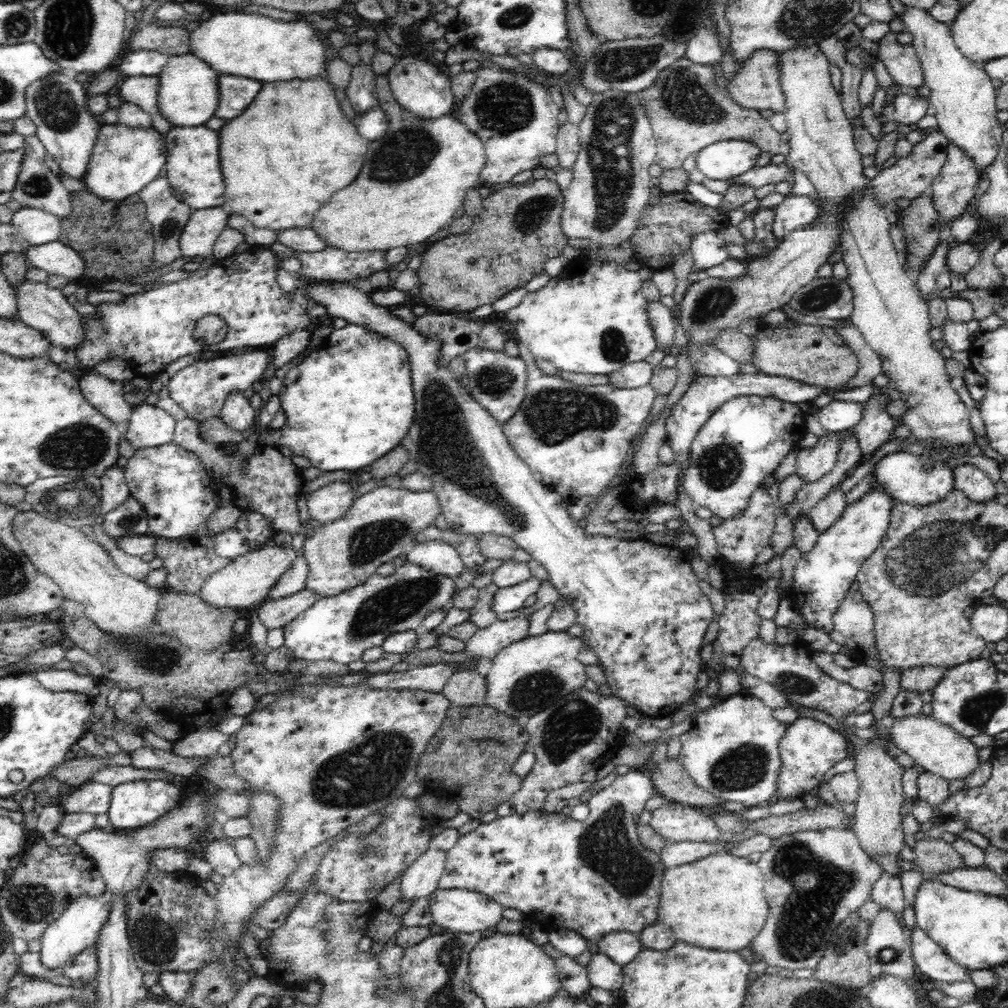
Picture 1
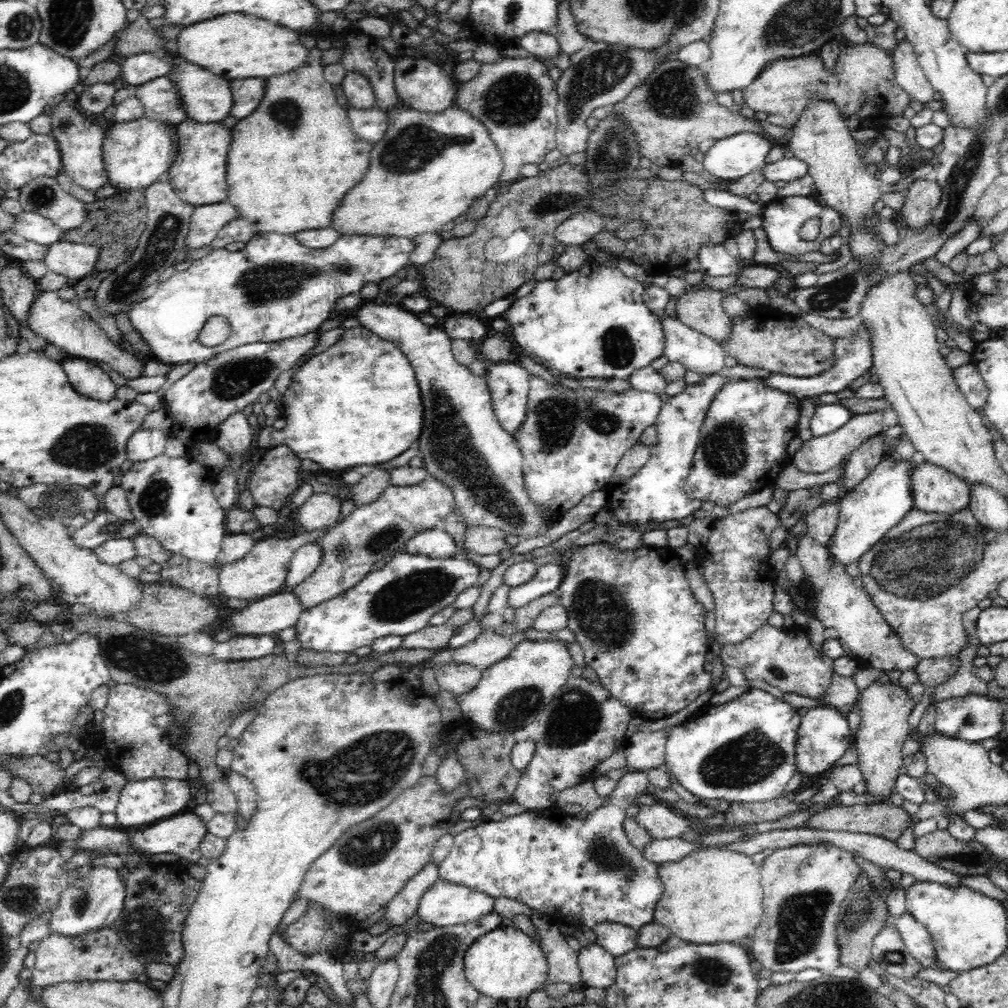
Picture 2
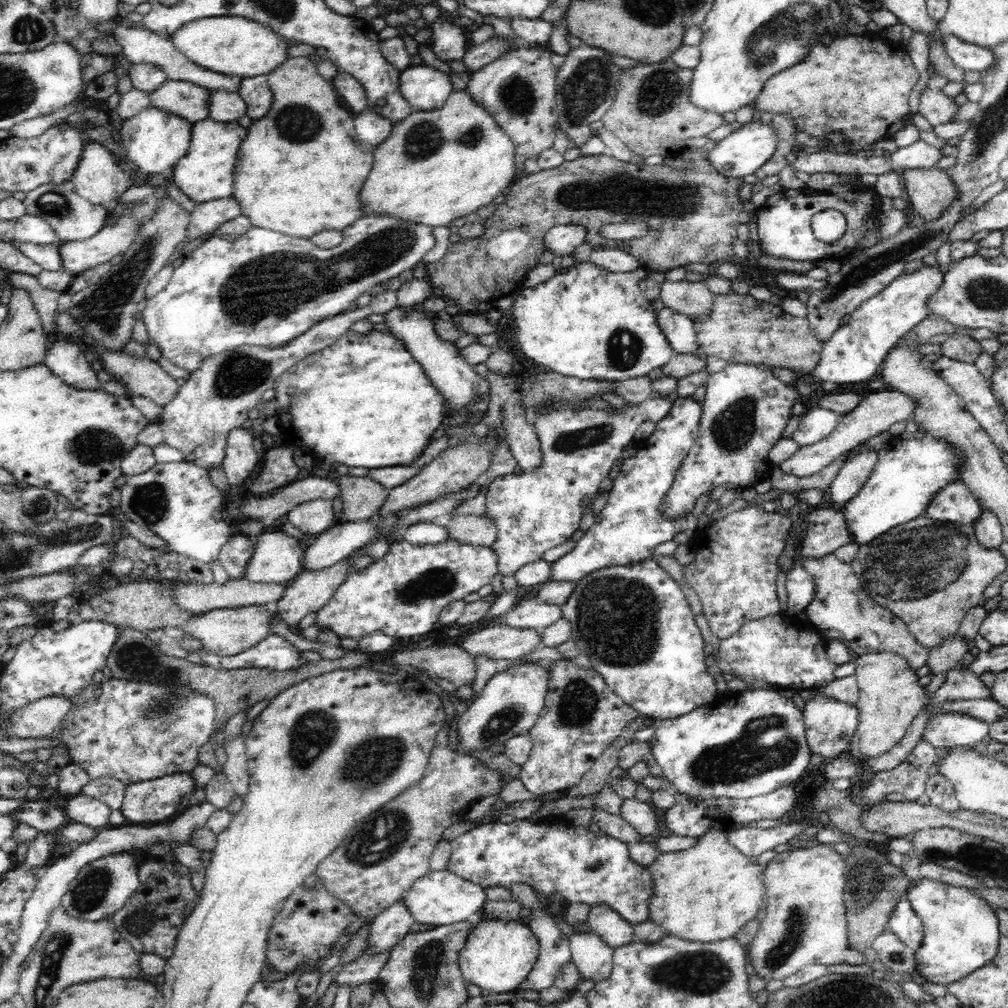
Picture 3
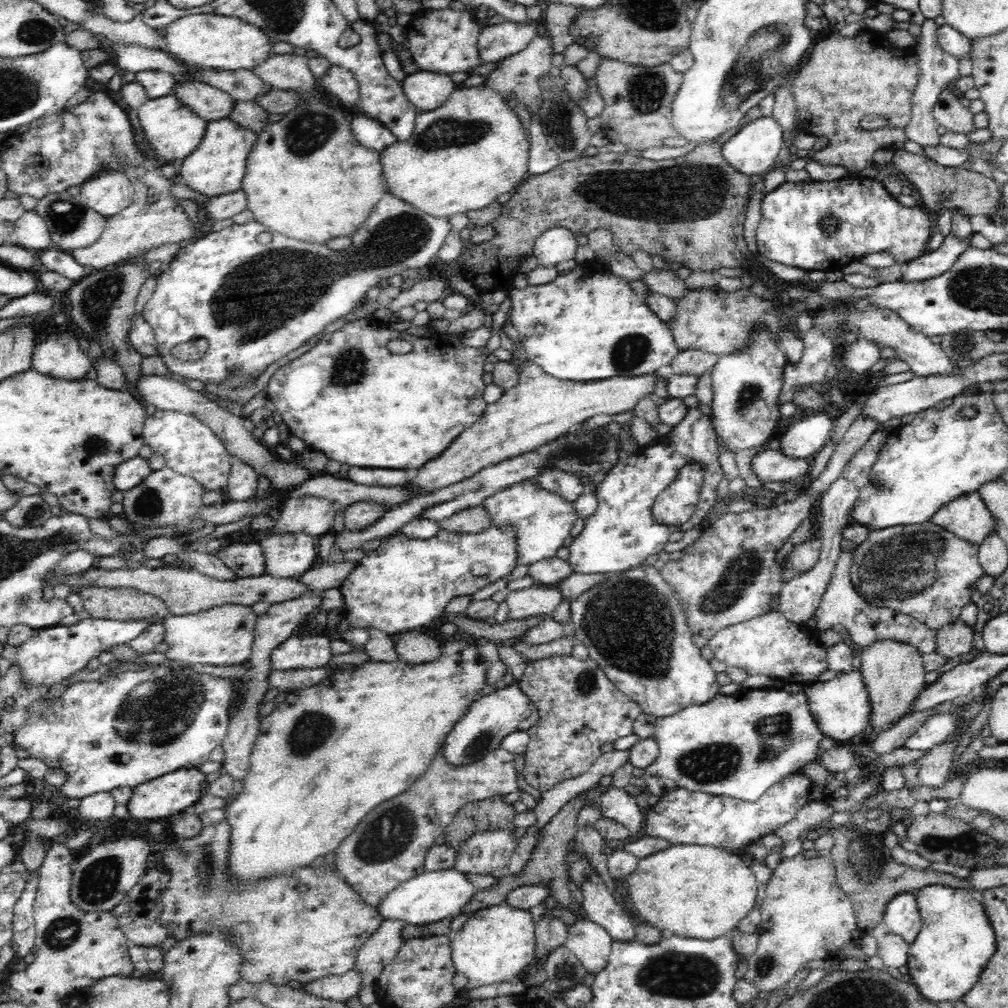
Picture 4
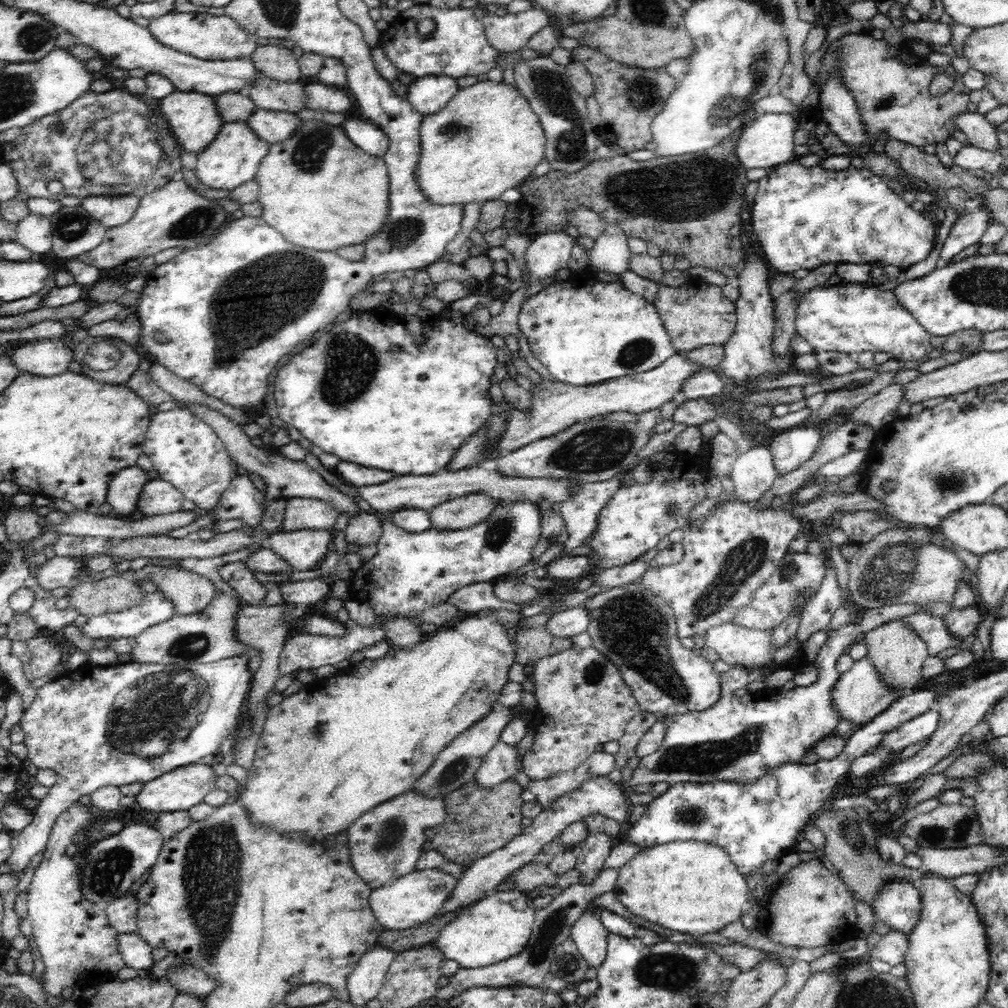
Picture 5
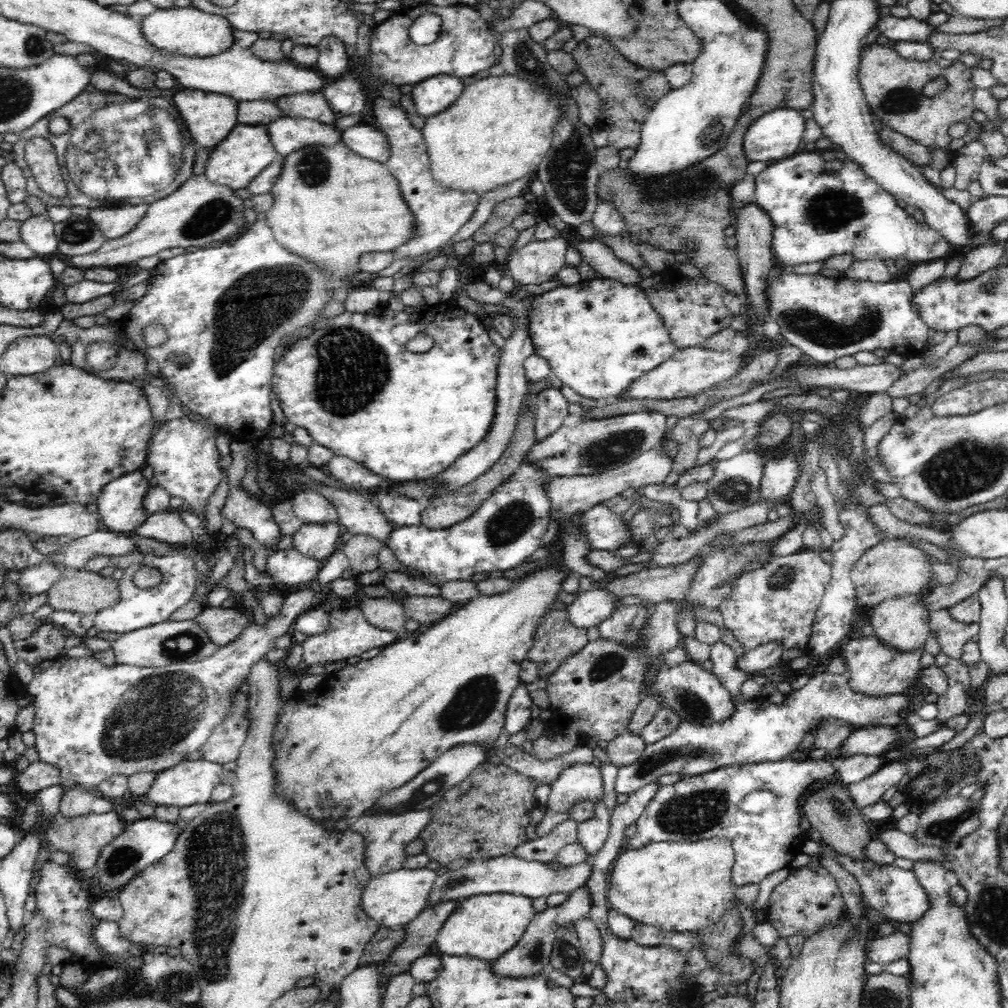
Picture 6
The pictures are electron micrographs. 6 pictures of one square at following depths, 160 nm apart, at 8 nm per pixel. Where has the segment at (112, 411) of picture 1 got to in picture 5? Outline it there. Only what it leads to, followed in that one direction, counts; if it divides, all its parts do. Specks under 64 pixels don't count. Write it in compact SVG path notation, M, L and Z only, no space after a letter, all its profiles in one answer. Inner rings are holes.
M64 339L36 340L21 344L10 354L10 362L21 372L36 376L58 376L74 360L73 347Z

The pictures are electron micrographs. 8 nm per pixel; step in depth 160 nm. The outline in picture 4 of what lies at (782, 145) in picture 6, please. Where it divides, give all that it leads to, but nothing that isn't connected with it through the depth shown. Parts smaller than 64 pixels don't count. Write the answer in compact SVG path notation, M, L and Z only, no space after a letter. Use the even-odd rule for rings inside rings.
M772 116L743 125L723 144L724 160L736 171L752 176L766 174L774 166L783 145L783 130Z

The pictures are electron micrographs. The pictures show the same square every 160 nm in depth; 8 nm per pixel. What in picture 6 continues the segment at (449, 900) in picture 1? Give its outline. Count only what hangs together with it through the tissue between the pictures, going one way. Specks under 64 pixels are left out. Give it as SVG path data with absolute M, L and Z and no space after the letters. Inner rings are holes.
M402 867L371 876L366 882L366 888L362 890L362 910L380 928L404 929L405 925L425 911L436 876L436 871L426 867L414 870Z

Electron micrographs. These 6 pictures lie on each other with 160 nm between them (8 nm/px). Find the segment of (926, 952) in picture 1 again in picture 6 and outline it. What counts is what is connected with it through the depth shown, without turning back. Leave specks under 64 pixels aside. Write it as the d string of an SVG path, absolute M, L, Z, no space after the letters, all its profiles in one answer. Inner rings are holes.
M806 838L804 844L802 844L801 852L808 854L809 856L813 854L829 856L840 863L842 867L852 873L856 880L858 880L863 894L862 897L867 904L871 908L878 910L878 912L884 918L888 919L888 921L891 920L898 923L912 924L928 912L930 903L927 892L920 886L915 872L912 869L905 870L894 864L879 865L868 859L854 860L849 856L842 856L841 854L834 852L831 849L831 846L824 841L816 843L816 841L812 841L810 838Z

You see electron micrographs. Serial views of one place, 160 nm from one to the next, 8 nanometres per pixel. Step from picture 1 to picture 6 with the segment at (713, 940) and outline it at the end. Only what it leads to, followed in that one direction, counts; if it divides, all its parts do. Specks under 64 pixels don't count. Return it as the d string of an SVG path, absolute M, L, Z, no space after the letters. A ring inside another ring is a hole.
M714 837L701 841L653 842L638 849L625 849L611 866L609 877L609 906L636 923L658 928L668 935L710 927L720 917L734 898L736 885L732 882L735 852L726 839Z

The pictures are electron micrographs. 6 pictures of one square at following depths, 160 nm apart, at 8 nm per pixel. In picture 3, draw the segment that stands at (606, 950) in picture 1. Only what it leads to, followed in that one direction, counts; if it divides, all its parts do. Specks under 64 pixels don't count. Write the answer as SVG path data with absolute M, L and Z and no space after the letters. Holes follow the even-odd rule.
M605 904L592 906L587 922L592 933L600 936L602 941L612 949L633 942L634 926Z

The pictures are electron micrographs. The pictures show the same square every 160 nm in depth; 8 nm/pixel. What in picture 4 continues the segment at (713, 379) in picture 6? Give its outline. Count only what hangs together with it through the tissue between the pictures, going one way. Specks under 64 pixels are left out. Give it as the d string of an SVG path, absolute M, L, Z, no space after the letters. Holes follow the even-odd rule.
M529 360L519 374L518 382L504 390L496 402L487 404L482 416L466 428L442 456L418 469L418 474L407 483L408 487L413 492L431 493L474 476L488 466L534 451L536 446L540 448L572 432L592 416L632 410L646 395L655 397L654 385L659 377L654 372L593 381L560 380Z

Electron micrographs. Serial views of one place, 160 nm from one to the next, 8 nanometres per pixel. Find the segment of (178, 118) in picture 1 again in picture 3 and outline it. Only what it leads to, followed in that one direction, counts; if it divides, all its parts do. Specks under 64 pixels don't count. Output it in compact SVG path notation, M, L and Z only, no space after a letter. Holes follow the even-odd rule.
M224 90L210 91L207 118L222 122L234 122L246 114L246 102L240 95Z

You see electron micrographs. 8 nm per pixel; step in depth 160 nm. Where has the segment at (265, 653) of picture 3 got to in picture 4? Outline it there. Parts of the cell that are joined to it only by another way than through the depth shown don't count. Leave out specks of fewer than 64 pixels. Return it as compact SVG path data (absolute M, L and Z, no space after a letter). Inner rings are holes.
M328 633L311 637L290 636L271 656L274 670L300 670L328 665L332 638Z

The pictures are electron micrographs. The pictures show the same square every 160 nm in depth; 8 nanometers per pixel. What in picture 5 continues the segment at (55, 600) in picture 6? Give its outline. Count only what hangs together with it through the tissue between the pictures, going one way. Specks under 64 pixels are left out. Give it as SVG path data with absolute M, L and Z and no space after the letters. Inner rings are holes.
M85 571L74 582L74 586L72 590L68 589L66 594L69 606L84 616L122 612L142 600L142 589L118 575L90 580Z

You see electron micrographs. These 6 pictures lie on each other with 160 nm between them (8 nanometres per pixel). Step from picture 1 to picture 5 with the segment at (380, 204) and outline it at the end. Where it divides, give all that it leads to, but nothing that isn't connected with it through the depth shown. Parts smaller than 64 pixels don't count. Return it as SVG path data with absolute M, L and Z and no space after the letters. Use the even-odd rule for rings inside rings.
M487 79L477 82L467 88L461 88L446 107L440 112L433 115L423 115L420 127L421 136L421 155L417 164L416 177L418 188L433 200L436 204L461 204L462 206L472 202L488 202L498 200L500 195L505 190L510 188L518 188L526 179L532 177L534 167L541 162L545 155L545 132L543 131L540 119L535 115L533 108L530 107L530 102L518 88L513 88L504 82L498 83Z

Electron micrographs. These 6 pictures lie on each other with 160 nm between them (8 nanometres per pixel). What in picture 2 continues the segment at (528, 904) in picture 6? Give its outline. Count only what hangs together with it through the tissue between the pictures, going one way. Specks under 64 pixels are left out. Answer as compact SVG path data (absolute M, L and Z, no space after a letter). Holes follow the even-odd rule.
M509 922L479 936L465 955L465 978L478 992L503 1004L515 1004L521 997L542 990L548 971L549 965L539 942L513 928Z

